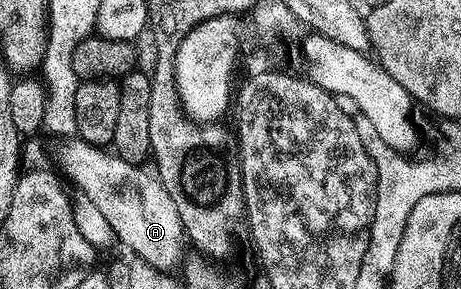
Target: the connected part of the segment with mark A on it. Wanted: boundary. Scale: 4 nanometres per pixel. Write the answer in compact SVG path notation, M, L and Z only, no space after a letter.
M76 135L60 141L53 155L56 168L71 185L82 191L80 194L84 198L96 205L113 227L118 242L124 248L133 245L155 265L165 267L173 262L177 249L185 249L184 227L175 201L161 179L150 170L147 172L138 164L123 161L114 152L95 147Z

